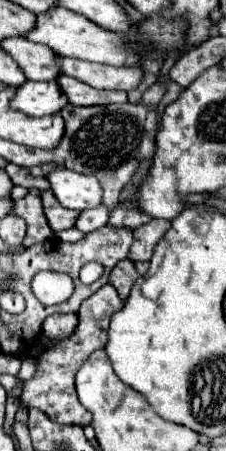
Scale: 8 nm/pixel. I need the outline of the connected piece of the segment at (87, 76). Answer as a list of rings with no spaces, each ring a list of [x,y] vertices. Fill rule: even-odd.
[[[56,55],[56,63],[64,75],[76,77],[78,81],[88,83],[96,89],[132,91],[142,79],[142,69],[136,69],[136,67],[112,67],[104,63],[70,59],[62,55]]]

